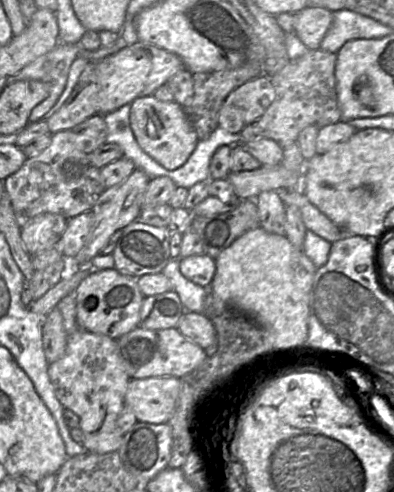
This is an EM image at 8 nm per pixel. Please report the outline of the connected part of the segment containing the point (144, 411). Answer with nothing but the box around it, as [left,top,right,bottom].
[124,378,180,423]

